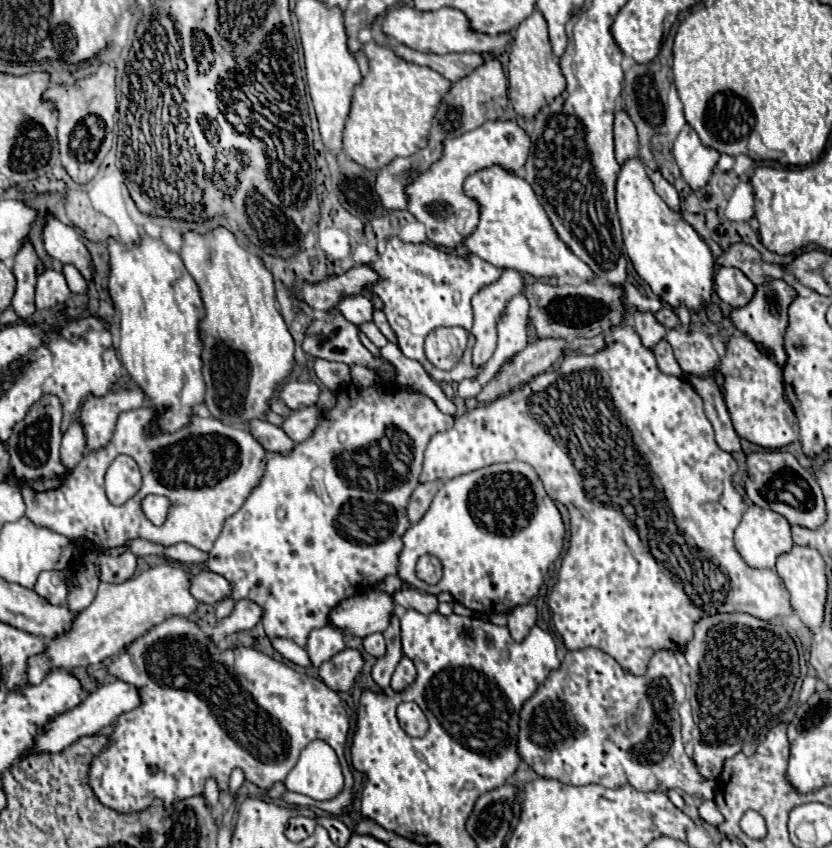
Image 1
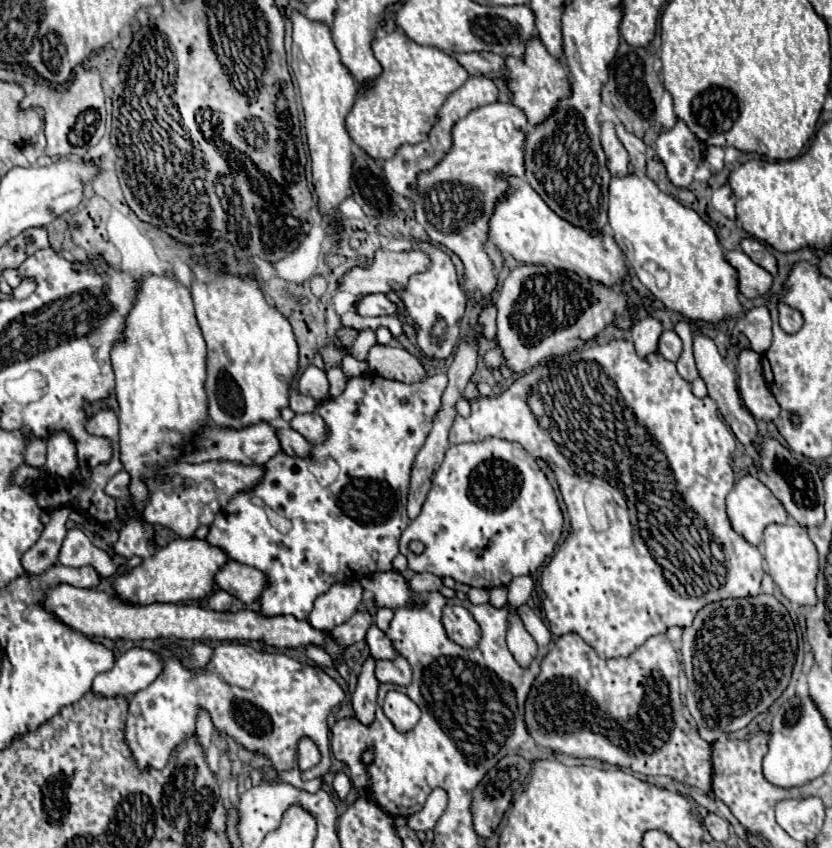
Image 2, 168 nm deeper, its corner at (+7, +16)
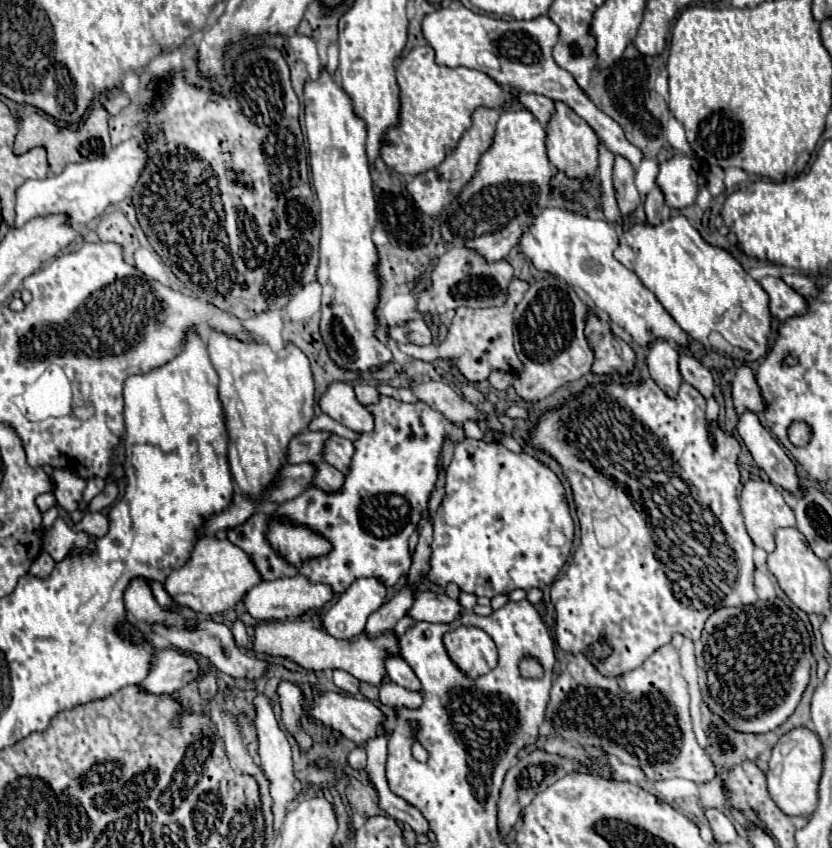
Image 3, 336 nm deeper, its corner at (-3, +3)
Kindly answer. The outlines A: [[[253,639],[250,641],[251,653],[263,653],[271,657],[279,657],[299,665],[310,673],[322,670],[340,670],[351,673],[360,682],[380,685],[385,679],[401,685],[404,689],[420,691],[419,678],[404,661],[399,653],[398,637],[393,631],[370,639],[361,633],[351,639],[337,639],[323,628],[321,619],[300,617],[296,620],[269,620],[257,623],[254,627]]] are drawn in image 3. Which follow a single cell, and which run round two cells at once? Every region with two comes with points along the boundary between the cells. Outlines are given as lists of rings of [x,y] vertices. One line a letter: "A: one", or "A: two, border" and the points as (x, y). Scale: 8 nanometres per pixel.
A: two, border (397, 654), (390, 654), (383, 663), (386, 678)

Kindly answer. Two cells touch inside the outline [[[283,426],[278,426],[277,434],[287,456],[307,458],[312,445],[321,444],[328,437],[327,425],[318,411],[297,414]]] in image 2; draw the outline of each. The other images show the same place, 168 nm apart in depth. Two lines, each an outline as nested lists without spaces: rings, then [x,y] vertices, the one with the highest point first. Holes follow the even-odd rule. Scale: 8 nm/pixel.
[[[318,411],[297,414],[286,425],[301,433],[312,445],[321,444],[328,437],[327,425]]]
[[[287,425],[278,426],[278,438],[282,446],[282,451],[287,454],[287,456],[294,456],[298,458],[307,458],[311,456],[312,444],[307,441],[301,433],[293,430],[293,428]]]

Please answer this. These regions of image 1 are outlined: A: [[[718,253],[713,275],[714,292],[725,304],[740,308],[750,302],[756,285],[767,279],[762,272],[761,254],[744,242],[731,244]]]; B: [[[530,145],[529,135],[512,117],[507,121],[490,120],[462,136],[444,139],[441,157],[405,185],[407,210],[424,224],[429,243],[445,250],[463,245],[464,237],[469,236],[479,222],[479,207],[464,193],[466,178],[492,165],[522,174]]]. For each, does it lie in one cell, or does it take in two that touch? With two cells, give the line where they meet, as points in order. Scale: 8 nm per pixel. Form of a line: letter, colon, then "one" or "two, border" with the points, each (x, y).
A: two, border (716, 268), (719, 266), (737, 267), (755, 285)
B: one

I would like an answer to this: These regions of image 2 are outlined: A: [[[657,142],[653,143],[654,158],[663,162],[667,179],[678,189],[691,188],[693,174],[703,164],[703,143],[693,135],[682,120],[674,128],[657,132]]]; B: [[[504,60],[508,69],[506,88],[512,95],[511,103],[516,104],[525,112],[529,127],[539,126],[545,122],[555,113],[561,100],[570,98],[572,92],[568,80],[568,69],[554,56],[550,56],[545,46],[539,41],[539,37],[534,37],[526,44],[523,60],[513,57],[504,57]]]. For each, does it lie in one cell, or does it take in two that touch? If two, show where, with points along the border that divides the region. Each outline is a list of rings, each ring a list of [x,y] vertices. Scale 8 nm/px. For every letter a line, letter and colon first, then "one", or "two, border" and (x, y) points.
A: one
B: one

